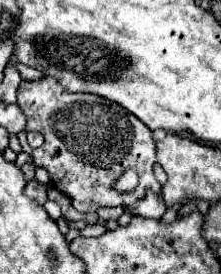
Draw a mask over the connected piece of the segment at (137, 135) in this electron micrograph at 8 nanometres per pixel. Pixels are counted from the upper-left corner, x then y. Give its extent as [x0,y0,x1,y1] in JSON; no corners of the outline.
[17,77,161,213]

